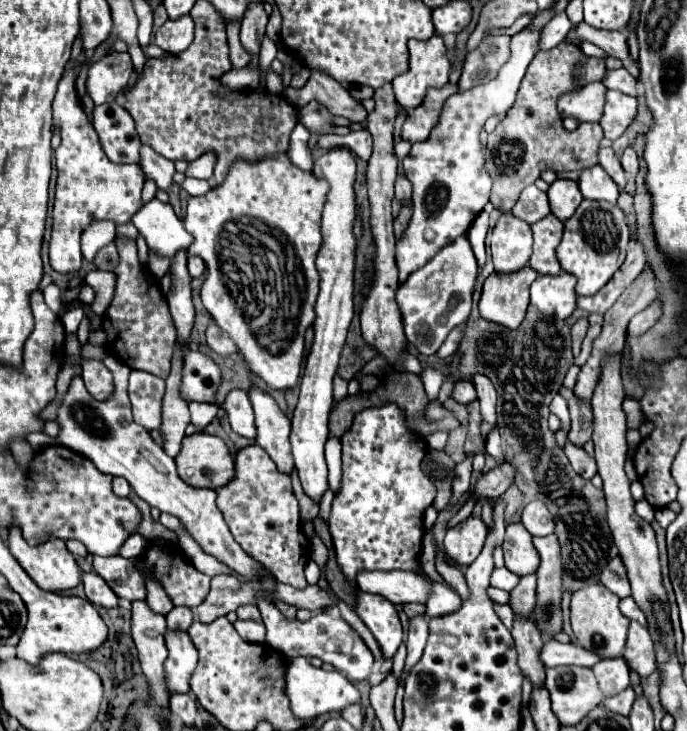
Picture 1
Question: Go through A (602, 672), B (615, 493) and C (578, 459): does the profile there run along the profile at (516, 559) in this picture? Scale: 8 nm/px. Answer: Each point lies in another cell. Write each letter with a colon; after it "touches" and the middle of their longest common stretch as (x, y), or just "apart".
A: apart
B: apart
C: apart

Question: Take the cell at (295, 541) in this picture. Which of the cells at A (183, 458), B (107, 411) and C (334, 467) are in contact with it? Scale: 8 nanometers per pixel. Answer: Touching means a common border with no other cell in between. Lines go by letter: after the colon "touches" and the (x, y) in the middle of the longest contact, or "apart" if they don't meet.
A: touches (233, 472)
B: touches (235, 539)
C: apart

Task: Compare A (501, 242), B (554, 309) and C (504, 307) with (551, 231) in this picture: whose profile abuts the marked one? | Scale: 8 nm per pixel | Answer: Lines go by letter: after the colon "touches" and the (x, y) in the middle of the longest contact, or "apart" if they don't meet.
A: touches (532, 244)
B: touches (550, 274)
C: touches (533, 269)

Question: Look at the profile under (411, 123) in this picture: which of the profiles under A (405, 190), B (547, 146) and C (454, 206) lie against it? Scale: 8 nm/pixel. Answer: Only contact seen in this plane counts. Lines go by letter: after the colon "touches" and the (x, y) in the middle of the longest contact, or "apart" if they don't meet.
A: apart
B: apart
C: touches (437, 119)

